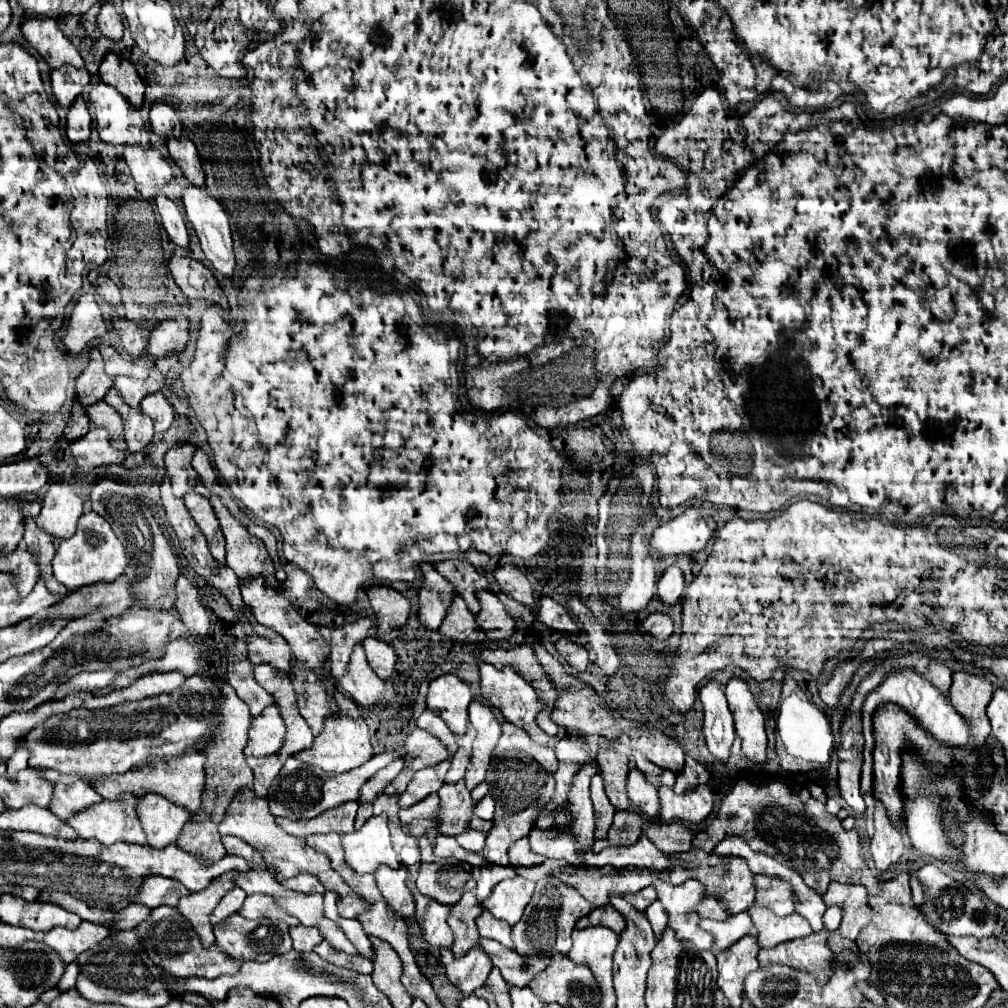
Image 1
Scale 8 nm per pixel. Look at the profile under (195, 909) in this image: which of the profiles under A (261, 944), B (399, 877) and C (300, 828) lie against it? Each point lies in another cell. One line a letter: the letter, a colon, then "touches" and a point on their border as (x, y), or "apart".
A: touches (213, 933)
B: apart
C: apart

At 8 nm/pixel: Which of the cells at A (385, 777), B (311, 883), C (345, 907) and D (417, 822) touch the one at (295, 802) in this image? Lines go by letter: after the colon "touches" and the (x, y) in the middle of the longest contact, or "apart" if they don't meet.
A: touches (390, 763)
B: apart
C: touches (269, 808)
D: apart

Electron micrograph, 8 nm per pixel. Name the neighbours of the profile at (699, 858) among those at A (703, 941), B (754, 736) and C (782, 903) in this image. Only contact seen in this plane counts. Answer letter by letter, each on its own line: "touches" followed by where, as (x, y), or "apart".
A: touches (688, 879)
B: apart
C: touches (756, 889)

